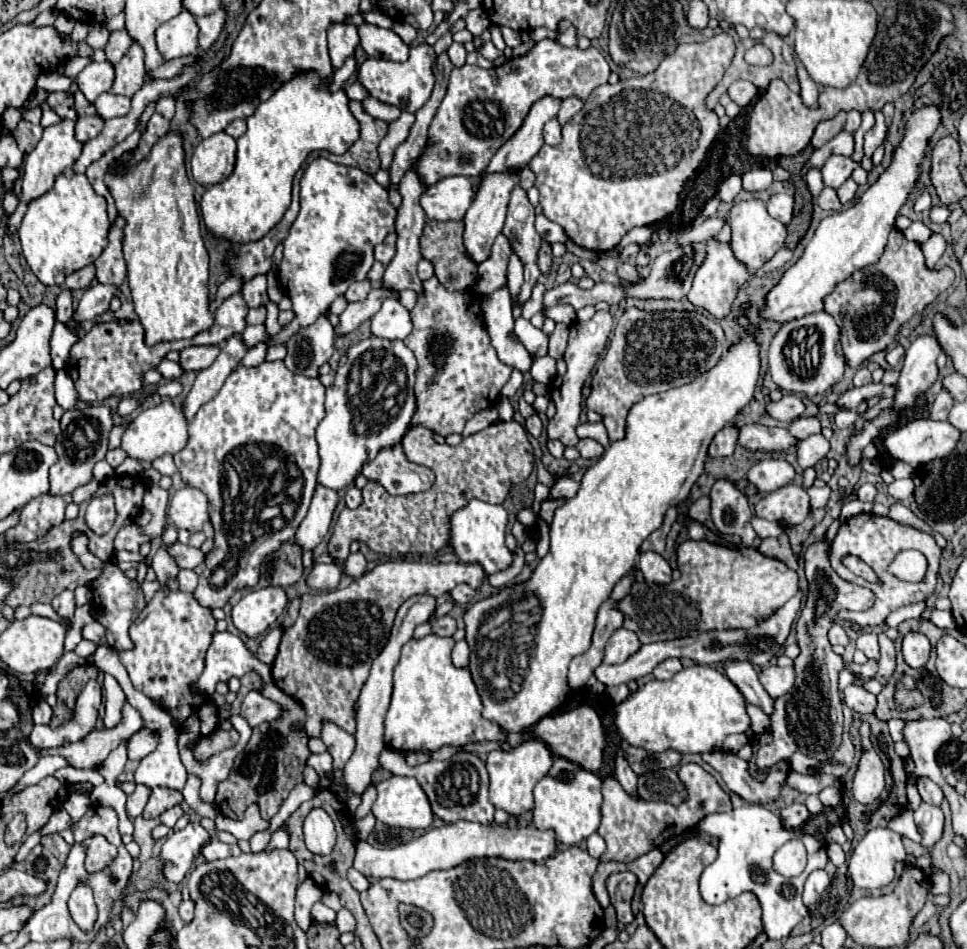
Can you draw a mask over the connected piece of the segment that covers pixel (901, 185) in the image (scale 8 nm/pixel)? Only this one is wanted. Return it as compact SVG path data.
M925 105L913 111L905 123L903 139L895 145L889 167L879 175L879 179L859 197L859 201L845 211L825 217L811 241L807 243L801 259L789 267L779 283L767 293L765 305L759 317L765 321L787 323L791 319L805 317L809 313L823 311L823 299L835 289L837 283L851 277L855 271L873 265L881 259L887 245L887 235L895 227L895 217L899 209L907 203L909 195L917 189L921 177L921 163L925 157L927 143L941 123L941 109L937 105Z

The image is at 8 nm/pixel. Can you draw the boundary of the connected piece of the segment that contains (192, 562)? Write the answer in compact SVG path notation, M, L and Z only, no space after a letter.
M179 541L173 543L171 547L167 547L167 551L175 559L175 563L179 565L179 569L195 569L205 559L205 555L201 553L201 549L187 547L187 545L179 543Z

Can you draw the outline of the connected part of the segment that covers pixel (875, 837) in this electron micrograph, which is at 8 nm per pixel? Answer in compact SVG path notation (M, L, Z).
M889 827L871 829L849 859L849 877L855 887L877 889L895 879L895 863L905 859L903 837Z

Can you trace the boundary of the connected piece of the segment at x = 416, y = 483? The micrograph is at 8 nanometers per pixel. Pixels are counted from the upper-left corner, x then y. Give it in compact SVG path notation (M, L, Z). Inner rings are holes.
M395 445L395 449L383 449L383 453L363 465L363 475L369 481L377 481L389 495L421 493L435 483L431 469L413 465L403 455L401 445Z

